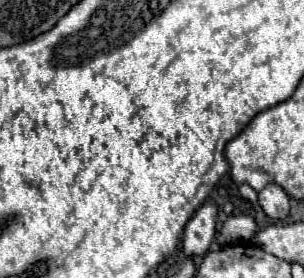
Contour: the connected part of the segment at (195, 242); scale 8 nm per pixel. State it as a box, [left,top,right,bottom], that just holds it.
[182,202,216,258]

